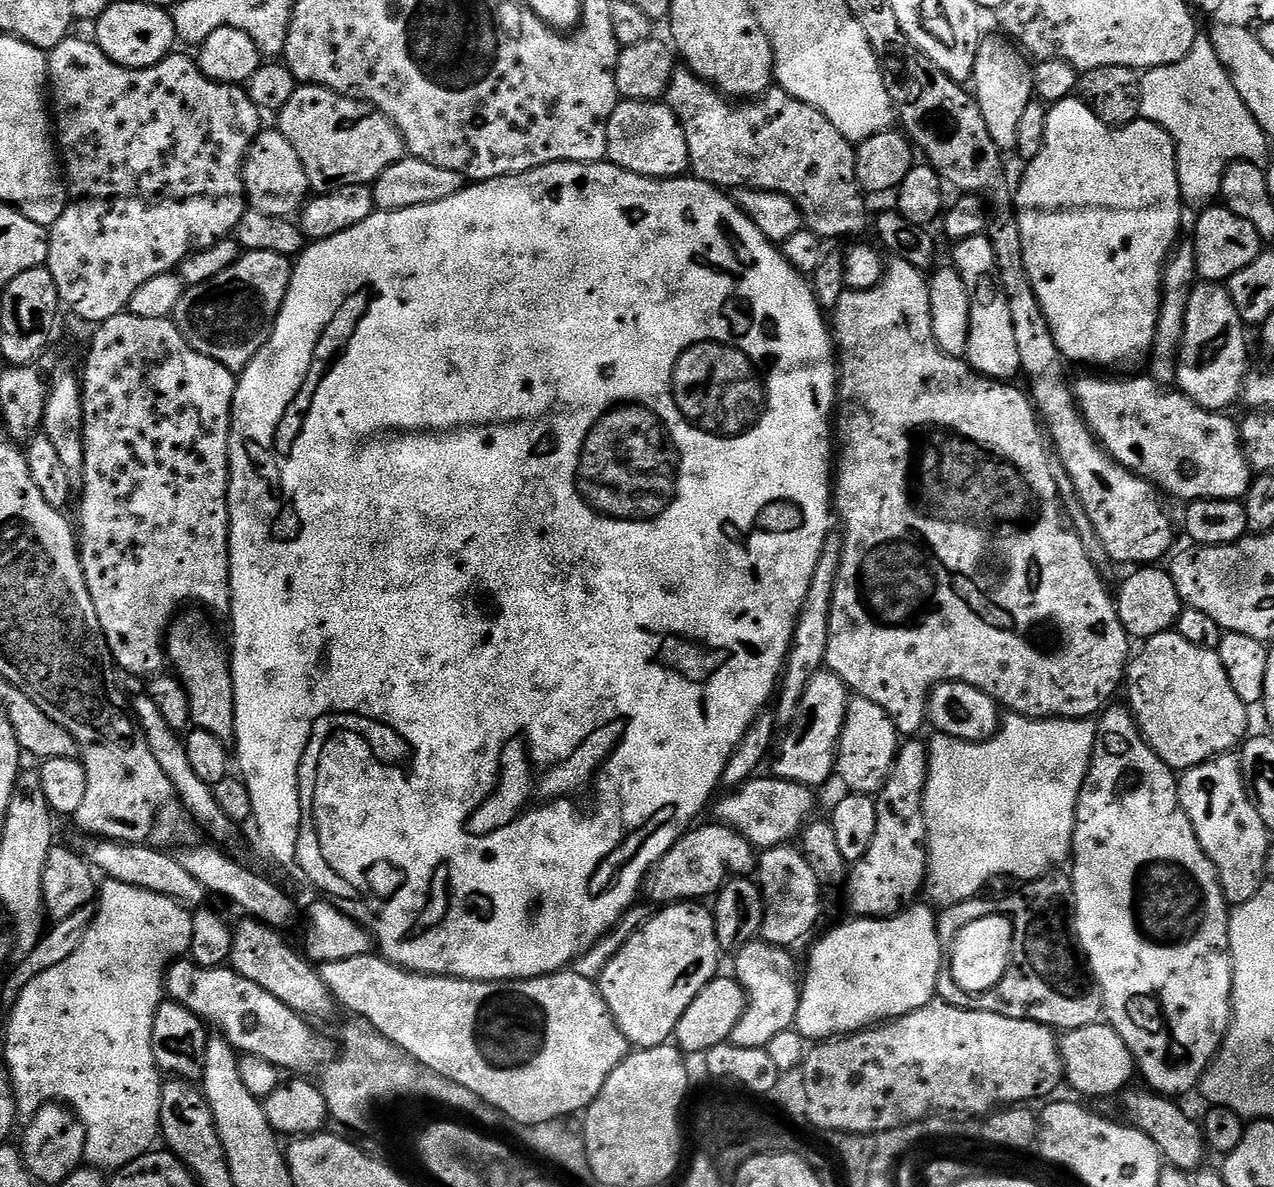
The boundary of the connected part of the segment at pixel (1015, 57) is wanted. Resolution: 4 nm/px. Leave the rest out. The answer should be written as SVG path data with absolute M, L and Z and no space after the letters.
M988 35L981 39L971 83L976 84L974 95L982 110L982 118L986 118L986 130L990 130L990 138L994 138L994 142L1001 150L1012 150L1016 146L1018 122L1021 121L1027 104L1034 100L1032 91L1034 68L1029 57L1011 39L999 39L995 40Z

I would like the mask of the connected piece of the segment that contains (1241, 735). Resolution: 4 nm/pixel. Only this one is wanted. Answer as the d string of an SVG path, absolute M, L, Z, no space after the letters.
M1173 630L1152 636L1143 641L1140 653L1131 657L1126 669L1126 692L1128 688L1127 707L1136 717L1136 724L1144 741L1173 770L1187 770L1214 760L1233 751L1232 747L1243 745L1248 732L1249 705L1234 694L1234 686L1230 686L1230 678L1226 674L1226 666L1222 666L1219 651L1202 650L1202 646L1194 646L1186 642Z

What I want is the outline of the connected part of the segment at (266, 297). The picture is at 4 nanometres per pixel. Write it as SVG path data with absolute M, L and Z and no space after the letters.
M266 250L244 252L215 280L206 284L185 287L178 302L174 319L182 338L194 346L206 358L222 362L232 372L247 368L272 337L278 314L290 286L293 261L282 254L270 254Z

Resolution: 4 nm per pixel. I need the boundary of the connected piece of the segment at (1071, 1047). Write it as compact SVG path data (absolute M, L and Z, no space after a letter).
M1097 1022L1085 1028L1071 1029L1065 1036L1068 1037L1060 1040L1060 1053L1064 1059L1067 1087L1072 1087L1074 1091L1081 1092L1084 1096L1112 1096L1115 1092L1123 1093L1133 1083L1132 1075L1135 1077L1138 1072L1136 1060L1130 1054L1126 1042L1122 1042L1122 1038L1113 1030L1111 1024Z

